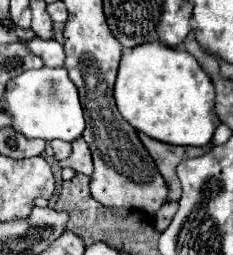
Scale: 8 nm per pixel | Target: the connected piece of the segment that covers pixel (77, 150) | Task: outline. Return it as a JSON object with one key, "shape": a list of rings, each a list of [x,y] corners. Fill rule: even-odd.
{"shape":[[[78,138],[72,142],[72,156],[64,162],[60,162],[60,166],[70,166],[76,172],[82,172],[86,176],[92,174],[94,166],[92,166],[92,152],[88,152],[88,144],[84,144],[84,138]]]}

